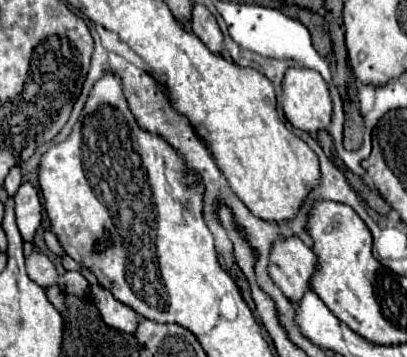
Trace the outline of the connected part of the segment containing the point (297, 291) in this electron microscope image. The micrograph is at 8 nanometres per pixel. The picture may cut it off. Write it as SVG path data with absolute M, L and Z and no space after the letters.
M299 236L273 242L269 254L269 276L289 300L297 302L305 290L309 290L315 266L315 254L301 242Z

